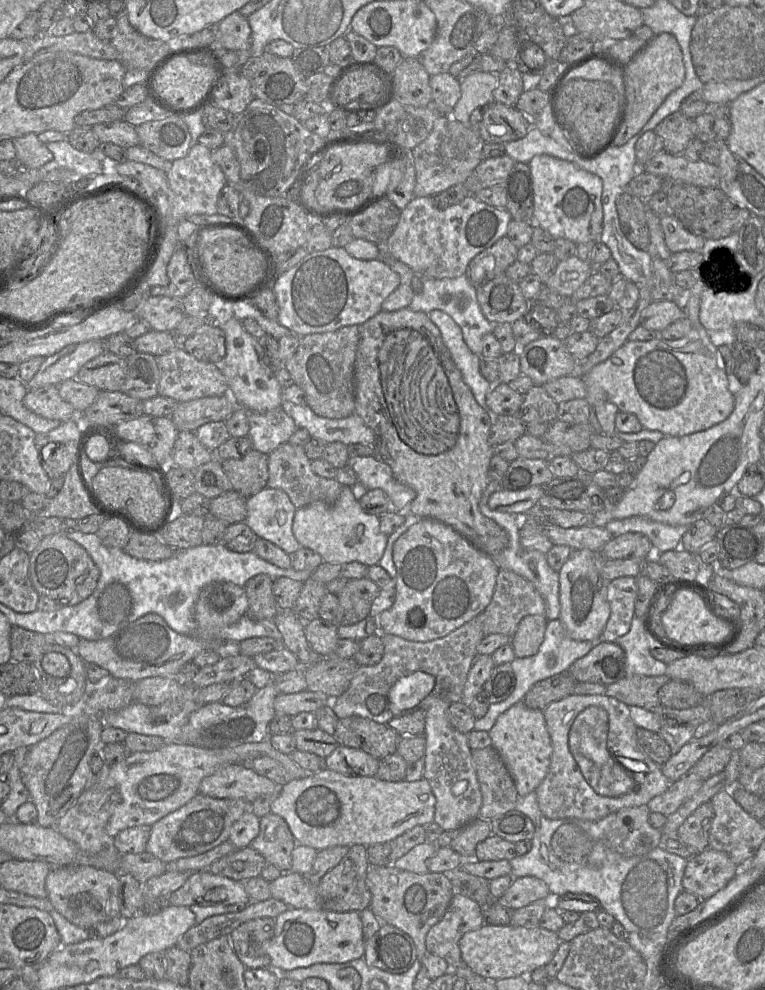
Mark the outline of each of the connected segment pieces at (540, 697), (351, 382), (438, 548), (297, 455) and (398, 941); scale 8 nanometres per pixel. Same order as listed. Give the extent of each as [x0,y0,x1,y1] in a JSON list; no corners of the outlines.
[[522,672,577,711],[283,325,359,419],[378,519,499,642],[267,442,344,509],[363,924,417,974]]

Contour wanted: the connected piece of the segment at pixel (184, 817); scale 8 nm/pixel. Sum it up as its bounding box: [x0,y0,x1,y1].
[146,794,250,864]

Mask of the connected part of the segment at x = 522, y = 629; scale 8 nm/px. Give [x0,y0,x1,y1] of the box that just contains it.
[510,615,547,658]

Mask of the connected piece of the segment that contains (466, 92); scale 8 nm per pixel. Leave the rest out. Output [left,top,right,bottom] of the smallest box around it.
[450,72,498,124]

